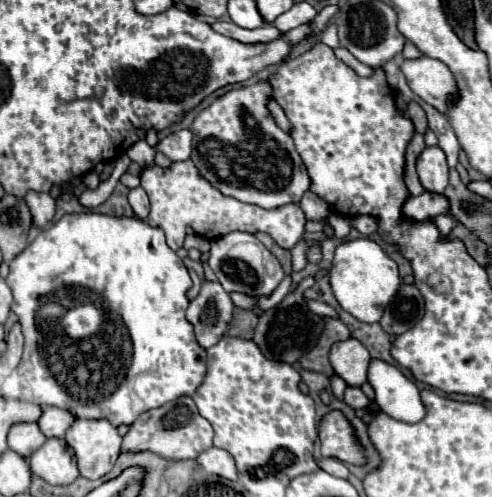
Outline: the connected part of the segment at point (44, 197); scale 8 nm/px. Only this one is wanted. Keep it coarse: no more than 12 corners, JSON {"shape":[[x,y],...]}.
{"shape":[[29,190],[25,202],[33,226],[47,226],[55,216],[55,200],[49,194]]}

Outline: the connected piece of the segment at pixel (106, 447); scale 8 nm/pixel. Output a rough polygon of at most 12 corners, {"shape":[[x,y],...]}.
{"shape":[[105,418],[75,420],[65,440],[81,476],[107,474],[121,436]]}

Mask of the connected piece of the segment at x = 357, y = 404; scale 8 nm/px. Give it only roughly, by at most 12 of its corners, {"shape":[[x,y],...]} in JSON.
{"shape":[[359,388],[345,390],[345,404],[365,410],[369,400]]}

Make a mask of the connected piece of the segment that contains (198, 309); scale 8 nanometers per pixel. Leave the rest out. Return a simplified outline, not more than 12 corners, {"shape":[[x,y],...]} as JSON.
{"shape":[[203,282],[187,308],[203,350],[233,324],[235,306],[219,282]]}

